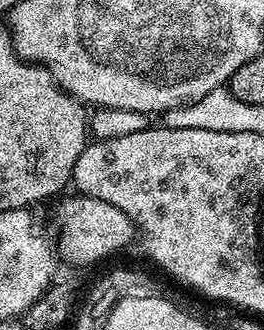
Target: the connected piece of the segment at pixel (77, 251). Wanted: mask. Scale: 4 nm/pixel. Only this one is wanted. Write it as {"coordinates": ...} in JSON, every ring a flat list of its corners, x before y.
{"coordinates":[[84,195,72,196,62,196,56,202,58,205,55,249,60,260,62,257,69,265,93,265,96,261,127,248,135,241,133,221,127,215,123,215,119,207,111,207,111,203,103,203,103,199]]}

